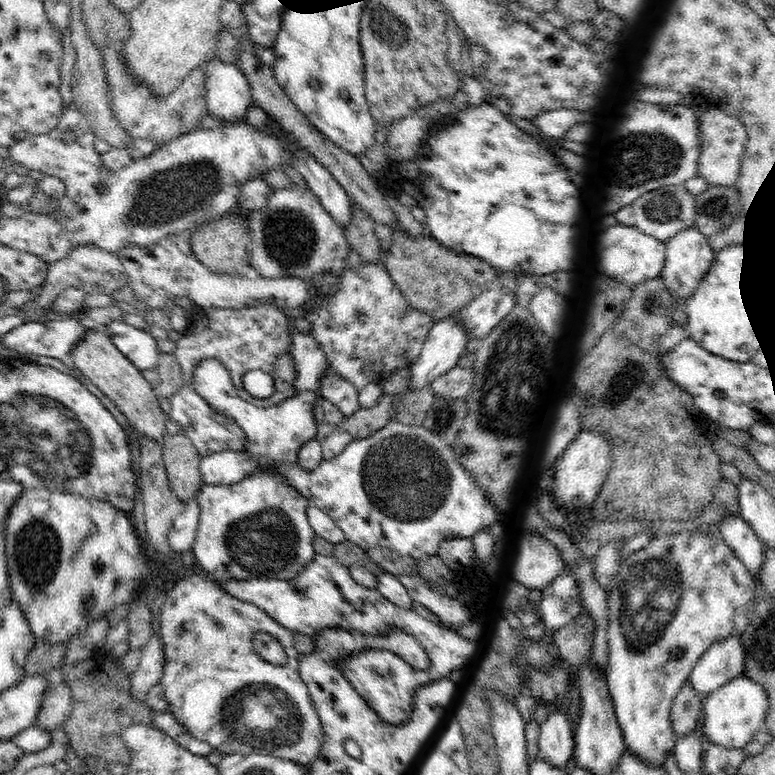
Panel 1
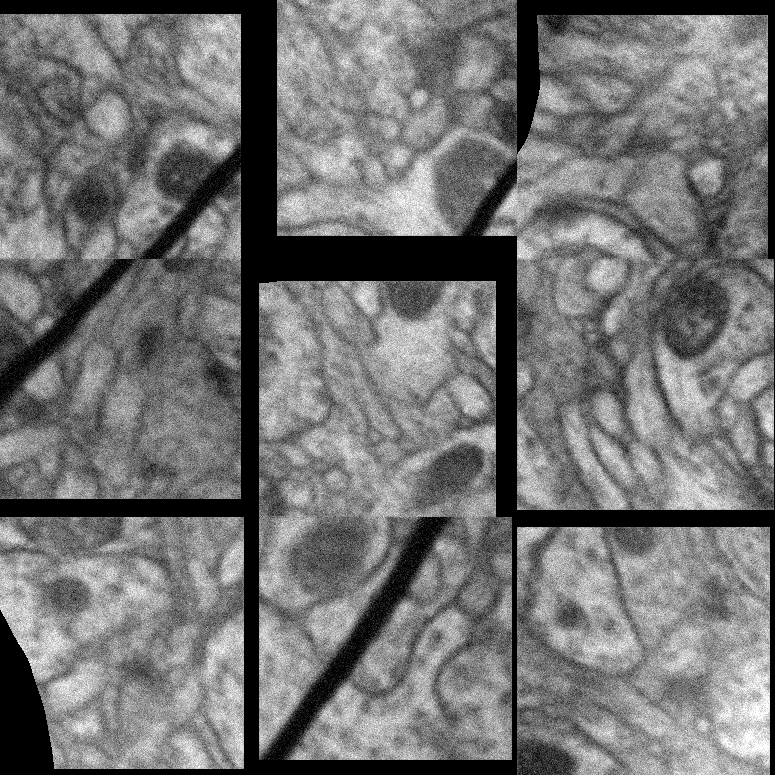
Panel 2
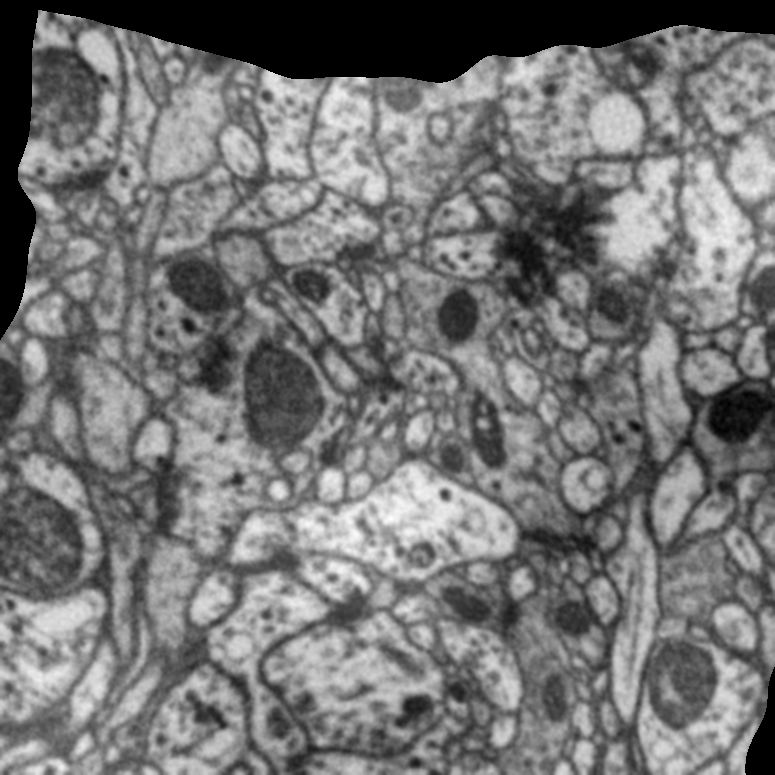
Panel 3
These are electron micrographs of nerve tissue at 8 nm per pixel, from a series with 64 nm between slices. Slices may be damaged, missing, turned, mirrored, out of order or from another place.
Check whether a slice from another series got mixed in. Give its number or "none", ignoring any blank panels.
none

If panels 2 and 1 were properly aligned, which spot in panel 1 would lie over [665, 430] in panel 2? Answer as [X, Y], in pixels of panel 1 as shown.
[608, 742]

